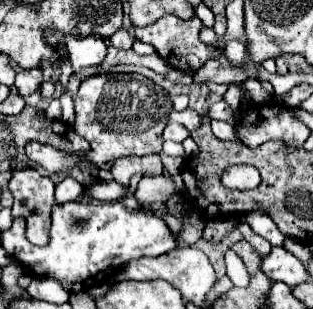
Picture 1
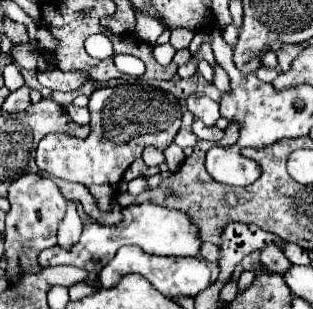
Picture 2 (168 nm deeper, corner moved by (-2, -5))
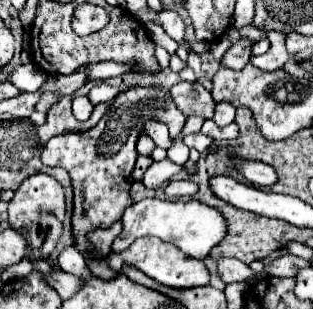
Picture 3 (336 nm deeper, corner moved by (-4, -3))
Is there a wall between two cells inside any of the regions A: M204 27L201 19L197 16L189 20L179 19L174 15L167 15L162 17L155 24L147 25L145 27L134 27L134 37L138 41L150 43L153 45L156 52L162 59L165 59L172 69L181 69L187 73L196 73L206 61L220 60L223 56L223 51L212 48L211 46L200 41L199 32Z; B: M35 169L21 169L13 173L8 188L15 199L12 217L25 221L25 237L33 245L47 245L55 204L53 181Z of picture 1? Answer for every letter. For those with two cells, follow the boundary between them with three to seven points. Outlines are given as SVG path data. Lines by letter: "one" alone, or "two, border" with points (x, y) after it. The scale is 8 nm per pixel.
A: one
B: one

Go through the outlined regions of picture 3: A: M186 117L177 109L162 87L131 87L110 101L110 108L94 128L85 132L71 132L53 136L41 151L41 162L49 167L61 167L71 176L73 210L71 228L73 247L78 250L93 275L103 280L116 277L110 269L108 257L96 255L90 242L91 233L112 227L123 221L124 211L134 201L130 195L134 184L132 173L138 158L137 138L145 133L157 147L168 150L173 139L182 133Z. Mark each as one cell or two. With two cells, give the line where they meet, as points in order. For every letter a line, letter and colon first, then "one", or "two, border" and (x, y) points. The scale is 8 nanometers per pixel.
A: two, border (143, 132), (143, 123), (148, 118), (153, 118), (166, 125), (168, 134), (172, 139)

